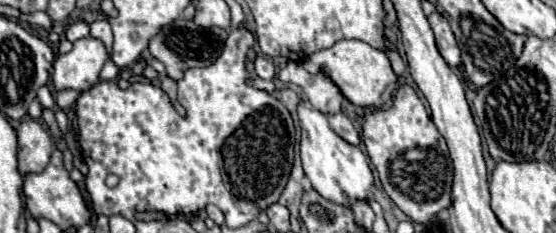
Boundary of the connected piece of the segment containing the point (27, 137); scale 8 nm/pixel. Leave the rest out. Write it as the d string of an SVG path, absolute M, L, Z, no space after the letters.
M29 119L23 121L17 127L17 139L19 139L19 171L21 175L27 173L41 173L47 163L49 157L53 153L53 141L45 129L45 125L41 121Z

